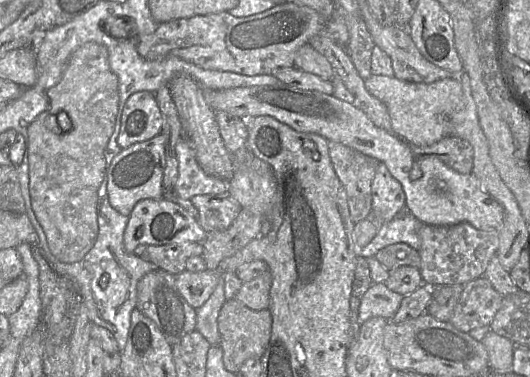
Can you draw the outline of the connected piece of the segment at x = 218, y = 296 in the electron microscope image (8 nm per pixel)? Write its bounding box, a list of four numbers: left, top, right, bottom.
[196,278,226,346]

